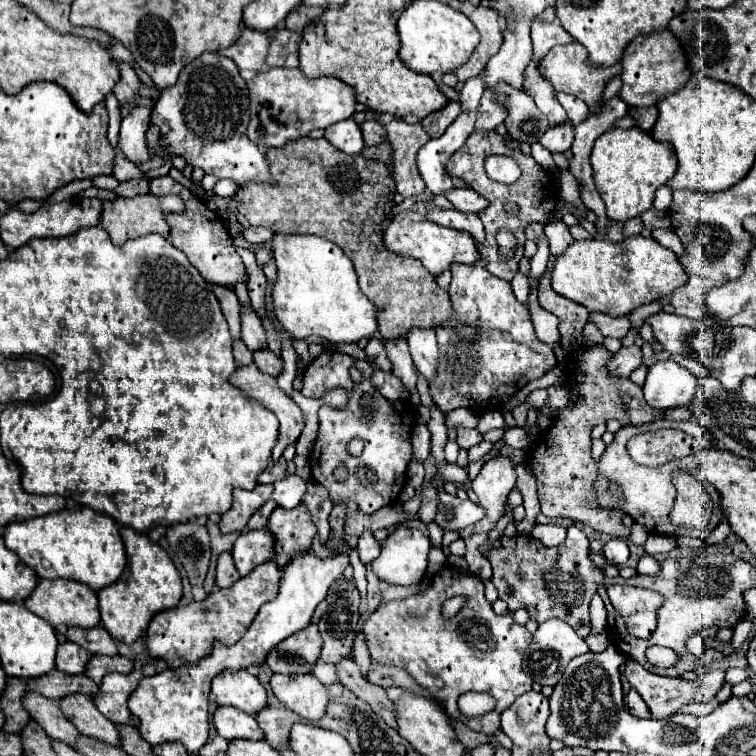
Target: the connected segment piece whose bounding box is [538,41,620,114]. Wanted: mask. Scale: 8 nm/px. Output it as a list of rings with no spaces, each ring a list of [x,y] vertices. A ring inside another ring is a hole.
[[[572,41],[568,45],[556,45],[548,51],[548,55],[540,61],[538,71],[544,79],[548,79],[556,91],[562,93],[572,93],[579,99],[582,99],[590,108],[591,112],[598,113],[601,109],[600,101],[602,100],[602,91],[606,87],[606,83],[620,75],[620,63],[612,65],[612,67],[590,67],[586,65],[586,49],[578,43]]]

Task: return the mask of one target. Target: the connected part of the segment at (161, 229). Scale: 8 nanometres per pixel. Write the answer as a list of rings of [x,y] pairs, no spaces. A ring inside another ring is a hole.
[[[148,193],[148,195],[138,195],[132,199],[118,197],[116,201],[104,201],[100,227],[104,227],[110,233],[110,239],[114,245],[122,245],[128,239],[136,239],[136,237],[150,235],[150,233],[158,233],[162,237],[168,237],[170,229],[168,229],[168,223],[164,217],[170,213],[184,213],[184,201],[178,195],[154,197]]]

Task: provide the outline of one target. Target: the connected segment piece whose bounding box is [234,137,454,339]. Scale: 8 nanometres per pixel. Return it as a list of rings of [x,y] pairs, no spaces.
[[[302,137],[292,141],[282,149],[268,149],[266,159],[270,163],[270,173],[274,177],[274,185],[250,183],[238,187],[236,191],[236,205],[238,211],[248,219],[252,227],[268,227],[274,233],[294,235],[294,233],[310,233],[318,237],[326,237],[336,243],[354,263],[354,269],[360,279],[360,289],[374,305],[378,307],[378,331],[382,339],[396,339],[404,337],[412,329],[436,329],[446,321],[454,321],[454,307],[450,303],[450,295],[446,289],[438,287],[436,279],[430,277],[426,267],[414,259],[404,257],[400,253],[388,251],[382,243],[382,235],[392,221],[392,207],[396,185],[388,171],[388,167],[380,161],[366,159],[364,155],[346,155],[334,145],[330,145],[324,137],[310,139]]]

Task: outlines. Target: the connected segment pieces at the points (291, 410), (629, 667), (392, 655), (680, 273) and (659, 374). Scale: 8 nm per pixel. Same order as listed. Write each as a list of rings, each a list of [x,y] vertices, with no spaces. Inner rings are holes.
[[[254,363],[246,367],[238,367],[236,373],[230,377],[230,383],[242,389],[250,399],[256,399],[258,403],[262,403],[266,409],[270,409],[278,417],[280,435],[278,435],[276,447],[272,449],[272,461],[276,463],[282,457],[284,449],[298,441],[304,429],[306,417],[302,409],[278,387],[274,377],[258,371]]]
[[[628,659],[624,673],[626,673],[630,685],[640,693],[640,697],[650,707],[650,713],[652,713],[654,719],[662,719],[666,715],[672,715],[686,703],[706,703],[706,701],[714,699],[716,693],[720,691],[720,687],[724,685],[724,671],[722,669],[706,671],[698,681],[686,681],[686,679],[680,679],[680,677],[660,677],[660,675],[654,675],[650,671],[646,671],[636,659]]]
[[[444,567],[442,571],[438,571],[434,575],[432,585],[422,593],[422,595],[412,595],[408,599],[400,599],[400,601],[388,601],[382,603],[364,623],[362,631],[366,633],[368,639],[368,647],[370,647],[370,655],[372,661],[378,663],[386,663],[386,665],[394,665],[394,667],[402,667],[408,671],[408,675],[420,685],[424,687],[442,707],[444,711],[464,723],[466,727],[470,727],[472,731],[478,733],[494,733],[496,729],[500,729],[500,715],[506,707],[510,707],[514,703],[514,699],[526,691],[532,689],[532,679],[522,671],[522,655],[526,651],[526,647],[532,641],[532,635],[526,631],[524,625],[514,623],[512,615],[500,617],[492,611],[492,605],[486,601],[484,597],[484,585],[480,579],[476,577],[466,577],[460,575],[456,569],[452,567]],[[454,595],[466,595],[468,601],[464,605],[464,609],[450,621],[444,621],[440,615],[442,603]],[[466,691],[486,691],[490,695],[496,697],[496,709],[484,717],[476,717],[476,719],[466,719],[460,711],[458,711],[458,697]]]
[[[626,237],[618,243],[612,241],[604,241],[604,239],[586,239],[586,241],[574,241],[558,259],[552,271],[552,289],[574,301],[584,305],[588,311],[598,311],[598,313],[606,313],[610,317],[622,317],[622,315],[630,315],[636,307],[658,301],[660,297],[672,293],[674,289],[682,287],[688,281],[686,271],[682,269],[682,265],[678,265],[676,255],[662,247],[658,241],[654,241],[652,237]]]
[[[666,359],[650,365],[642,389],[644,399],[650,407],[688,407],[696,395],[698,379],[686,367],[678,365],[672,359]]]

